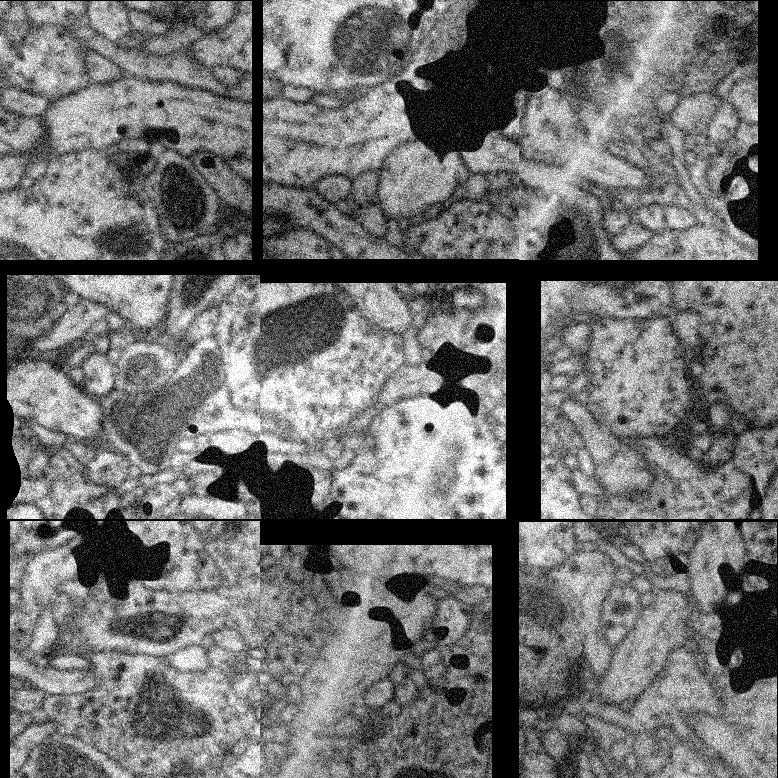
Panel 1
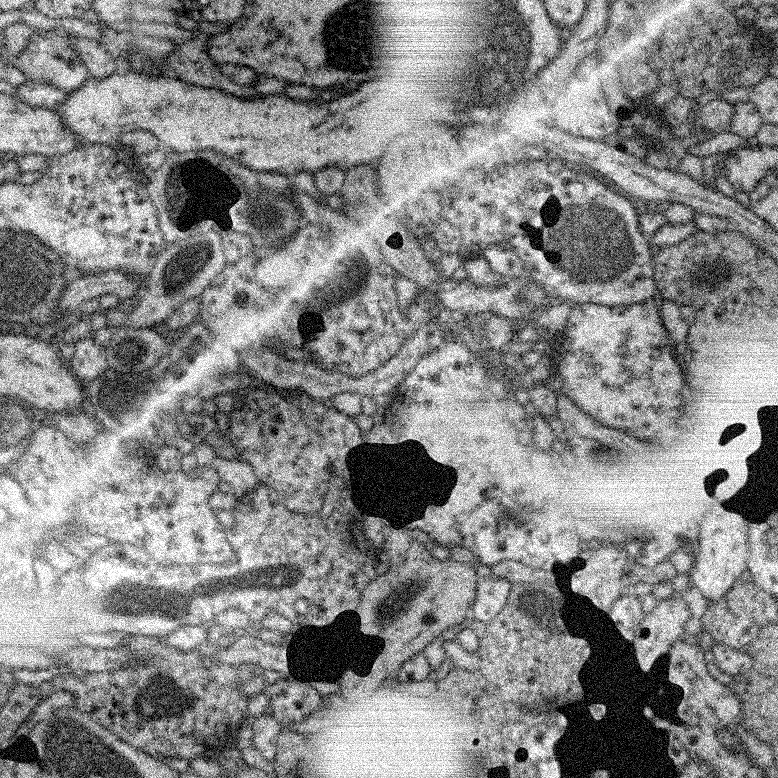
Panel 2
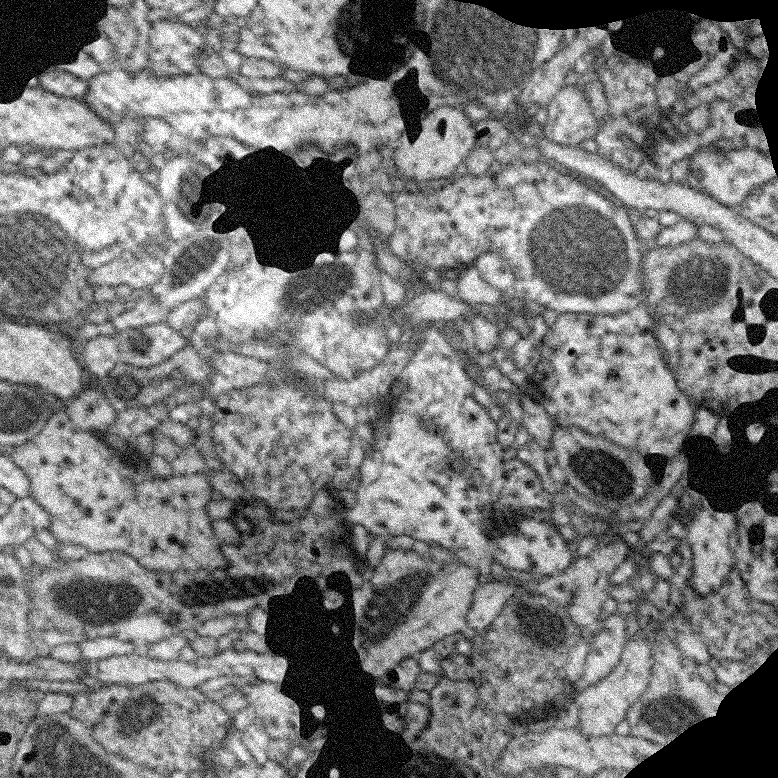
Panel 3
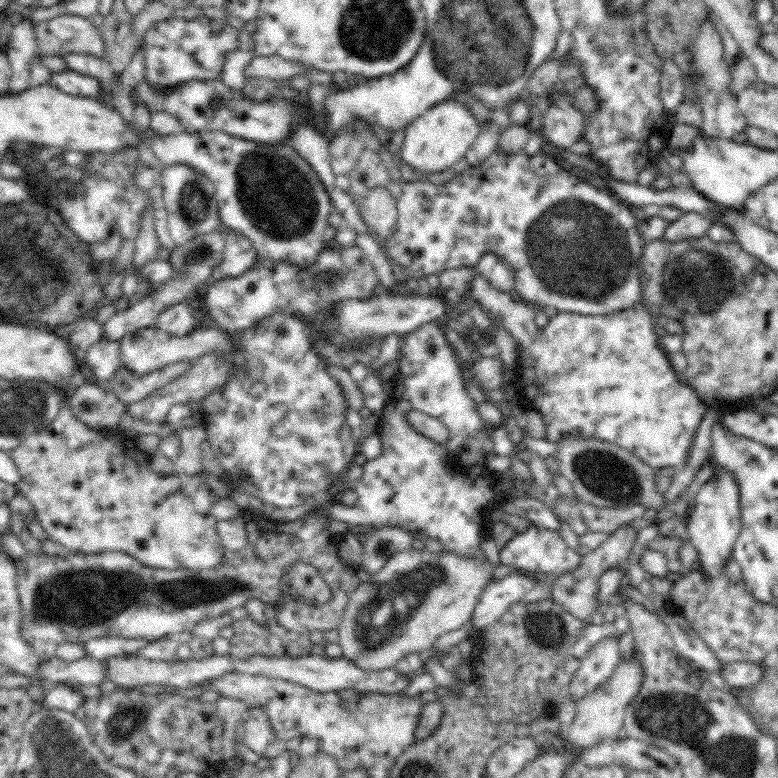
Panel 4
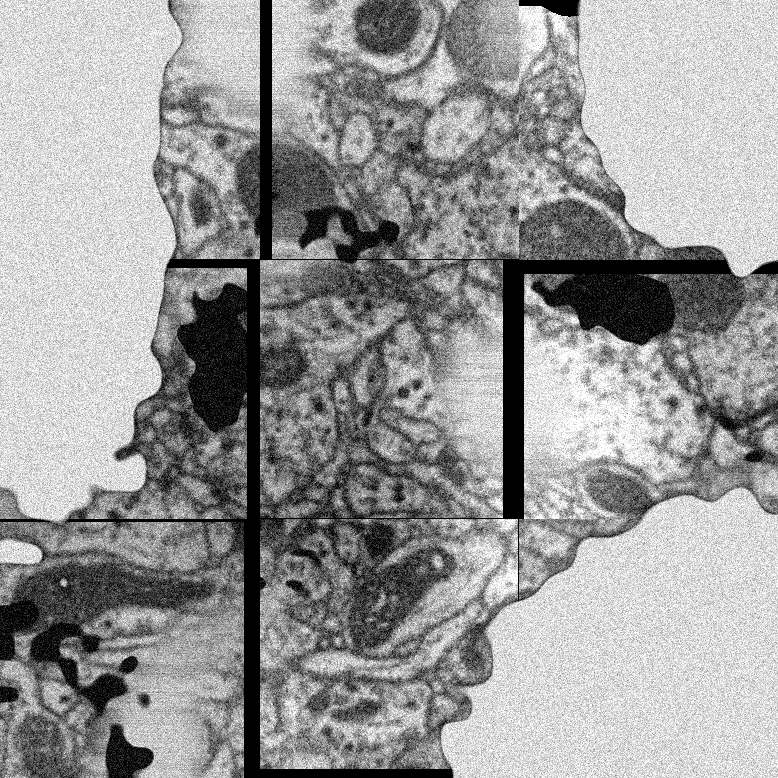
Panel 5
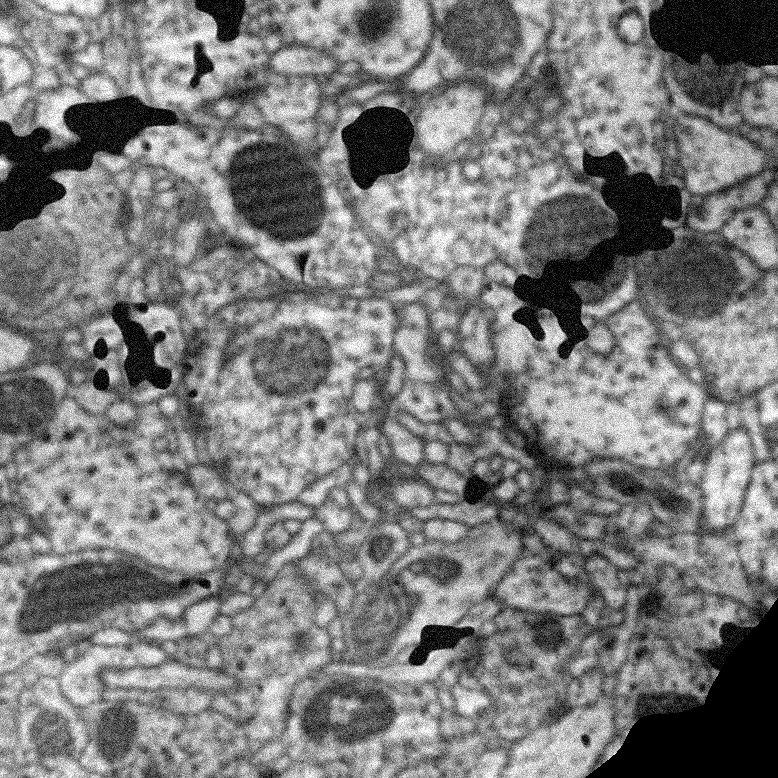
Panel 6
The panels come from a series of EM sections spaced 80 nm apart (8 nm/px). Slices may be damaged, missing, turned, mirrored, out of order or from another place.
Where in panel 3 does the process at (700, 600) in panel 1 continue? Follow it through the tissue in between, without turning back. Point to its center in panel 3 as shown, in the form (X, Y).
(713, 532)

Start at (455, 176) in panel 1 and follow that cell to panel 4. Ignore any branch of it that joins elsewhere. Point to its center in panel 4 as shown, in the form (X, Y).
(433, 144)

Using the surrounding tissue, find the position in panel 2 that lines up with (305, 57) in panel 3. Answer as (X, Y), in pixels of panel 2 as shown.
(294, 65)

